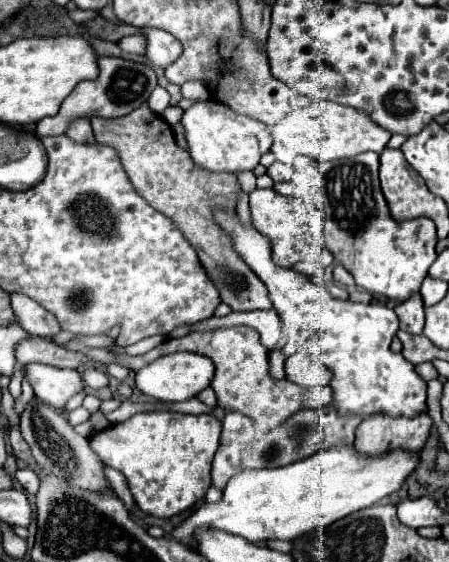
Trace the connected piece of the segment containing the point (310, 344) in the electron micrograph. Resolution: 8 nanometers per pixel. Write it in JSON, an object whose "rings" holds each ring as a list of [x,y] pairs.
{"rings":[[[216,212],[216,214],[214,214],[214,218],[216,218],[216,222],[218,222],[218,224],[220,224],[220,226],[222,226],[222,228],[224,228],[224,230],[226,230],[226,232],[230,232],[230,234],[232,234],[232,240],[234,240],[234,248],[236,248],[236,252],[238,252],[238,254],[240,254],[240,256],[242,256],[242,258],[244,258],[244,260],[246,260],[246,264],[248,264],[248,266],[250,266],[250,268],[252,268],[252,270],[254,270],[254,272],[256,272],[256,274],[258,274],[258,278],[260,278],[260,280],[262,280],[262,282],[264,282],[264,284],[266,284],[266,288],[268,288],[268,292],[270,292],[270,300],[272,300],[272,302],[274,302],[274,310],[254,310],[254,312],[232,312],[232,314],[228,314],[228,316],[224,316],[224,318],[216,318],[216,316],[212,316],[212,318],[210,318],[210,320],[208,320],[208,322],[198,322],[198,324],[196,324],[196,326],[194,326],[194,330],[198,330],[198,332],[202,332],[202,330],[212,330],[212,328],[222,328],[222,326],[238,326],[238,324],[246,324],[246,326],[252,326],[252,328],[254,328],[254,330],[256,330],[256,332],[260,332],[260,340],[262,340],[262,342],[275,342],[275,346],[272,346],[272,350],[270,350],[270,351],[269,351],[269,350],[268,350],[268,352],[269,352],[269,353],[268,353],[268,354],[269,354],[269,363],[270,363],[270,352],[276,352],[276,350],[280,350],[280,352],[282,352],[282,354],[284,354],[284,366],[285,366],[285,362],[286,362],[286,358],[290,358],[290,356],[294,356],[294,354],[302,354],[302,356],[310,356],[310,360],[314,360],[314,362],[320,362],[320,364],[324,364],[324,366],[326,366],[326,368],[328,368],[328,370],[330,370],[330,372],[332,372],[332,380],[330,380],[330,384],[328,384],[328,386],[330,386],[330,388],[332,388],[332,406],[334,406],[334,410],[336,410],[336,412],[338,412],[338,416],[346,416],[346,418],[350,418],[350,416],[358,416],[358,418],[362,418],[362,420],[364,420],[364,418],[370,418],[370,416],[378,416],[378,414],[380,414],[380,416],[406,416],[406,418],[414,418],[414,416],[420,416],[420,414],[422,414],[422,412],[426,412],[426,380],[424,380],[424,378],[422,378],[422,376],[420,376],[420,374],[418,374],[418,372],[416,372],[416,368],[414,368],[414,364],[410,364],[410,362],[408,362],[408,360],[406,360],[406,358],[404,358],[404,356],[402,356],[402,354],[394,354],[394,352],[392,352],[392,350],[390,350],[390,342],[392,342],[392,338],[394,338],[394,336],[396,336],[396,332],[398,332],[398,316],[396,316],[396,312],[394,312],[394,310],[392,310],[392,308],[386,308],[386,306],[382,306],[382,304],[378,304],[378,302],[374,302],[374,304],[358,304],[358,302],[350,302],[350,300],[338,300],[338,298],[332,298],[332,296],[330,296],[330,294],[328,294],[328,292],[326,292],[326,290],[324,290],[324,288],[322,288],[322,286],[318,286],[318,284],[314,284],[314,282],[312,282],[312,280],[310,280],[310,278],[308,278],[308,276],[304,276],[304,274],[300,274],[300,272],[294,272],[294,270],[286,270],[286,268],[280,268],[280,266],[276,266],[276,264],[274,264],[274,262],[272,262],[272,258],[270,258],[270,244],[268,244],[268,240],[266,240],[266,238],[264,238],[264,236],[262,236],[262,234],[260,234],[260,232],[258,232],[258,230],[254,230],[254,228],[244,228],[244,226],[242,226],[242,224],[240,224],[240,220],[238,220],[238,216],[236,216],[236,214],[230,214],[230,212]]]}

